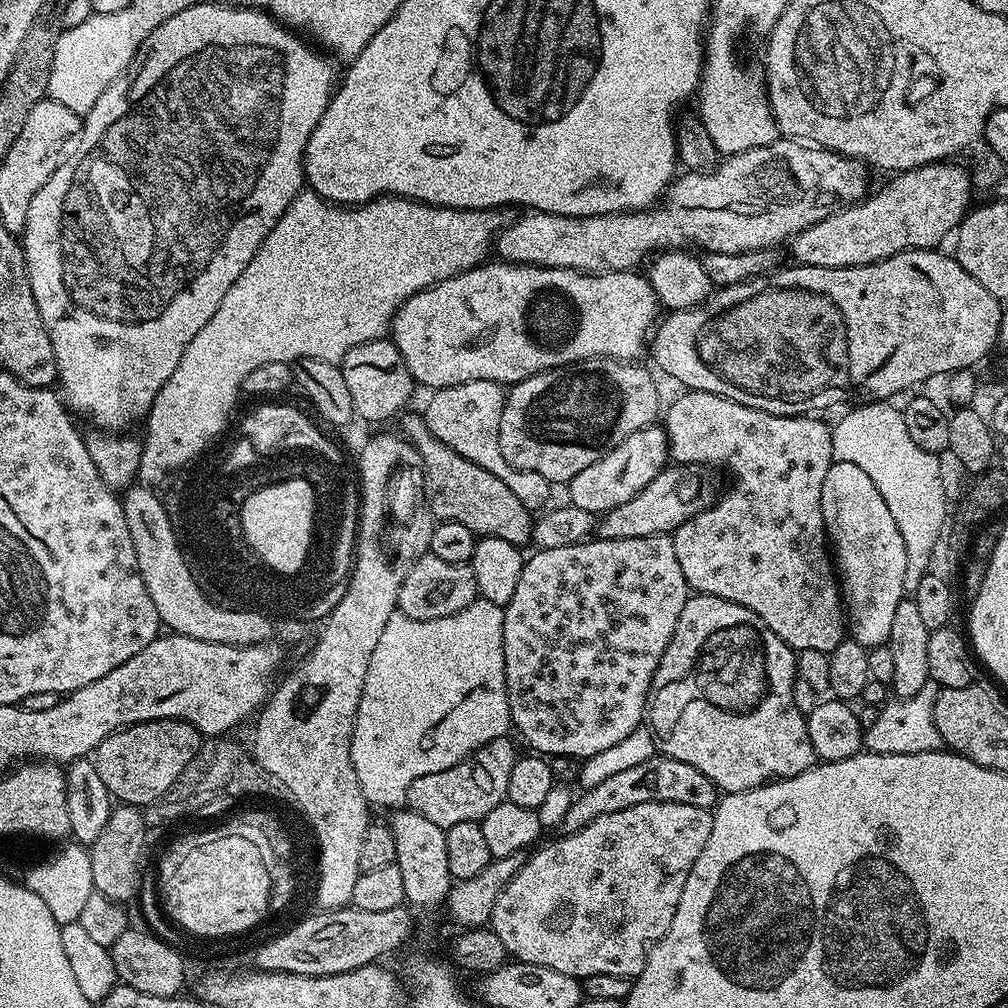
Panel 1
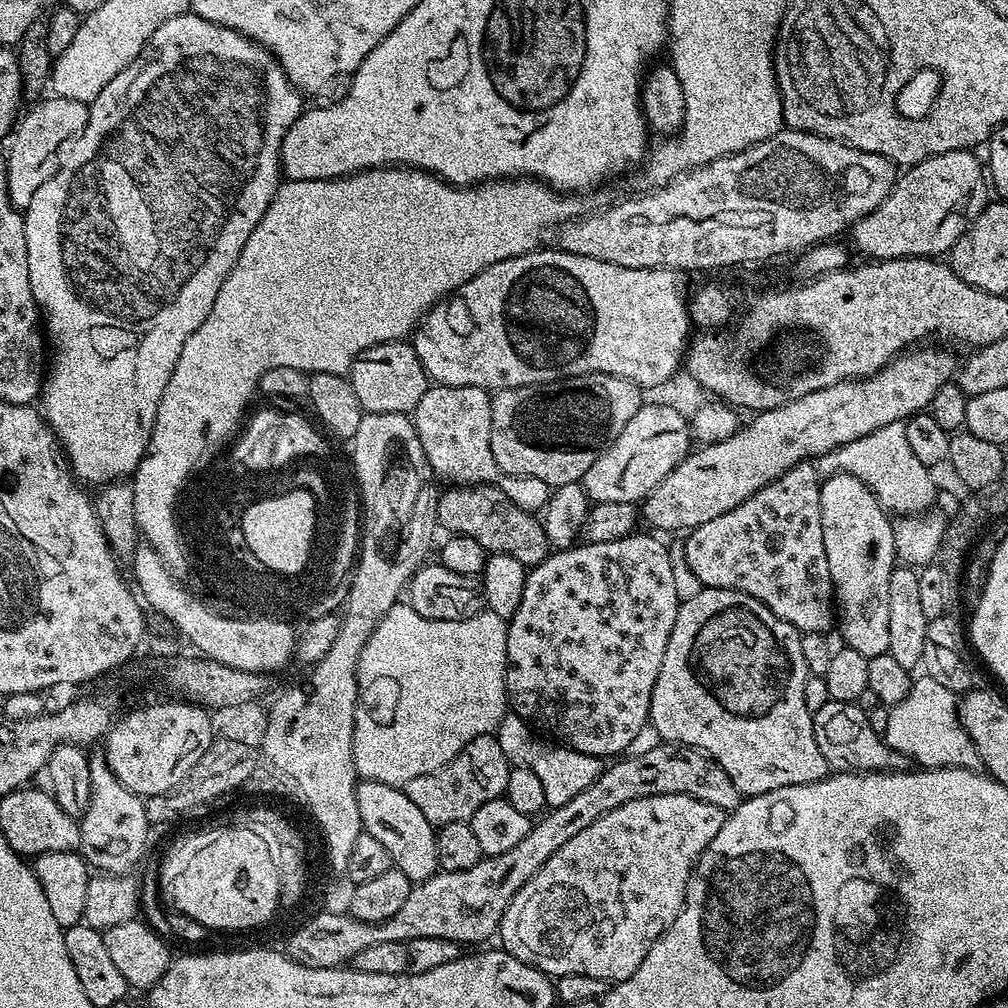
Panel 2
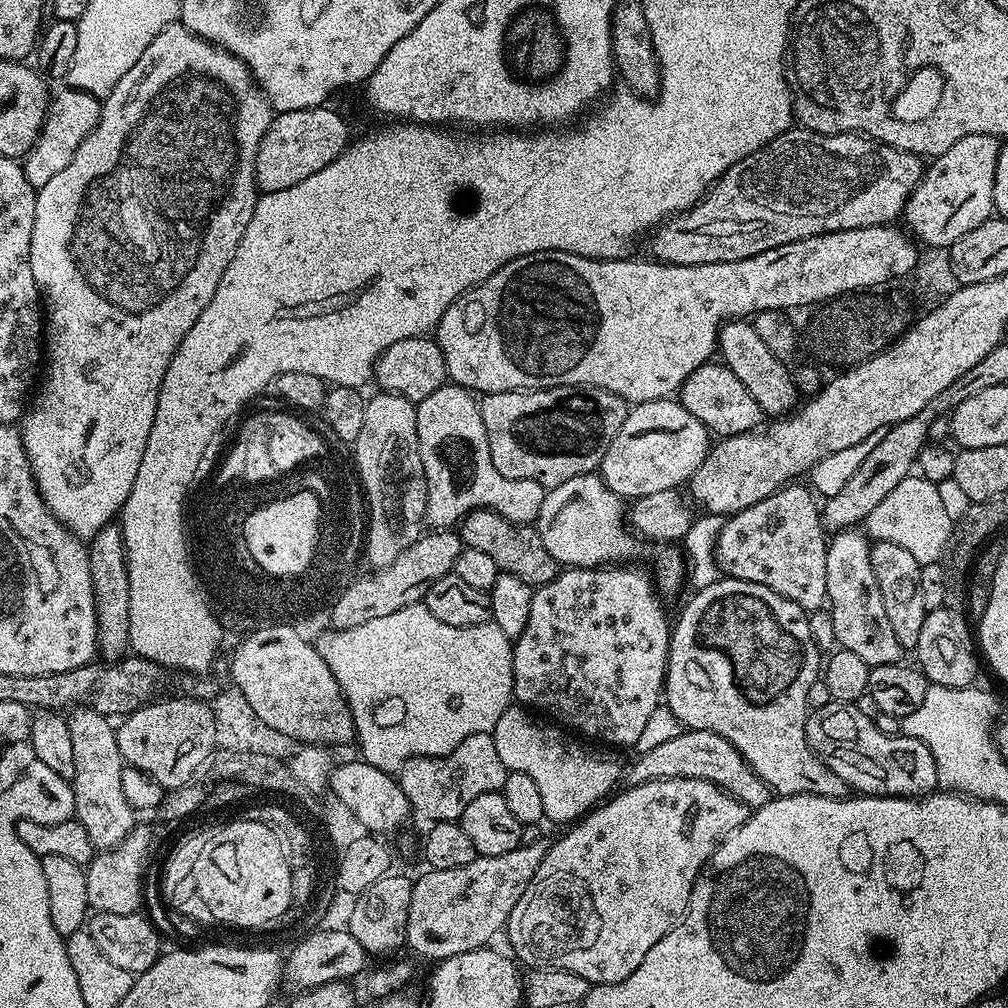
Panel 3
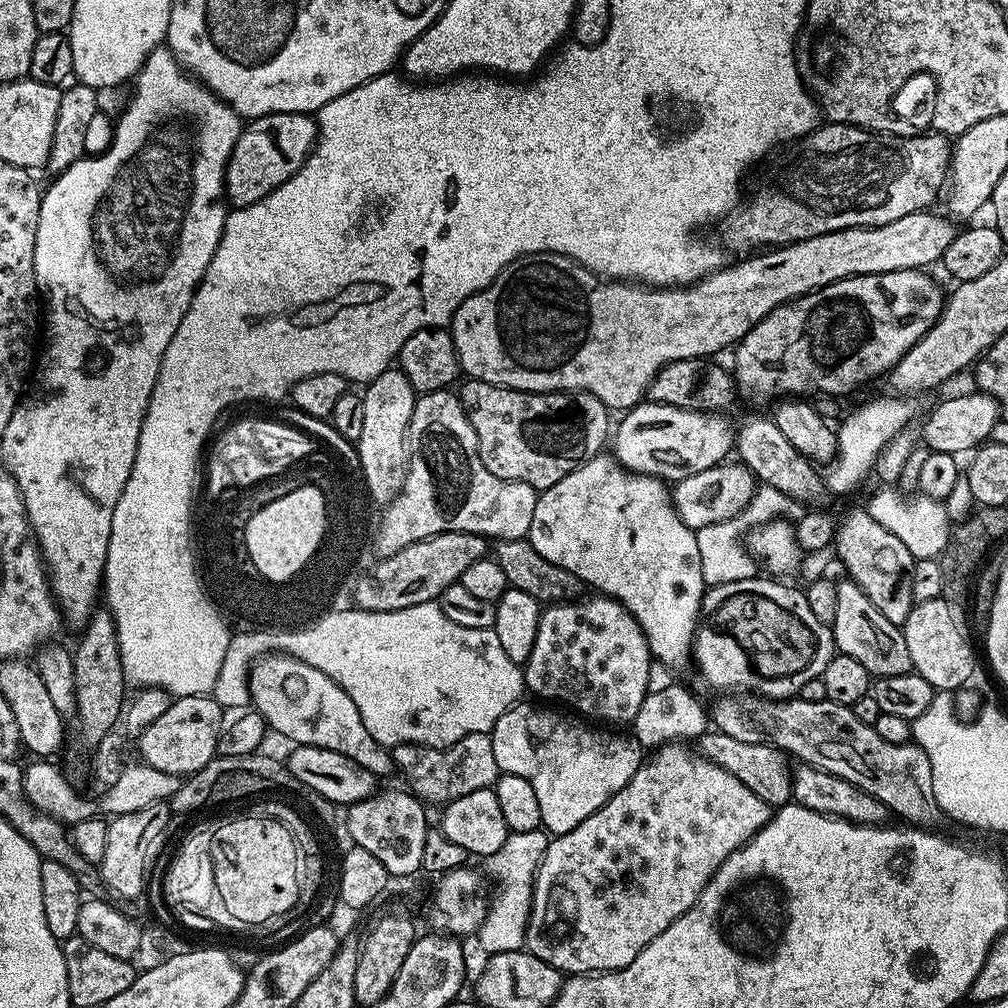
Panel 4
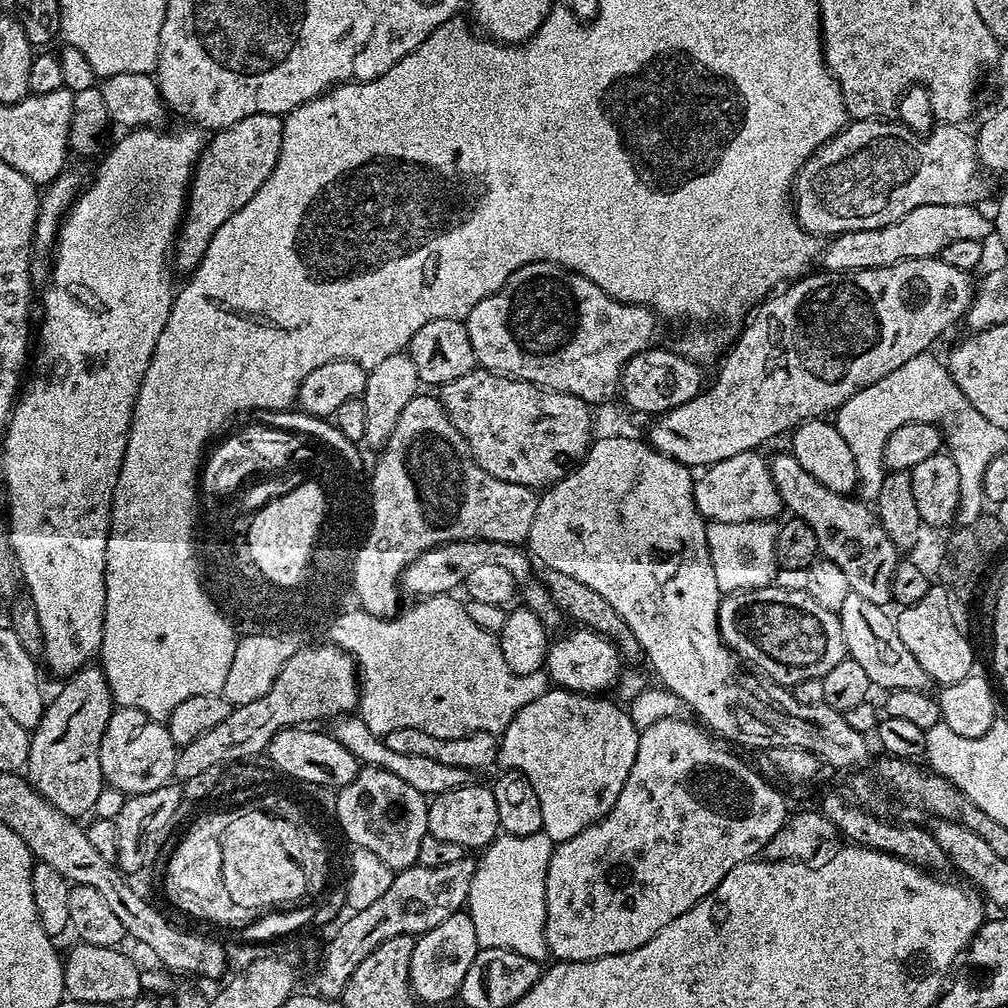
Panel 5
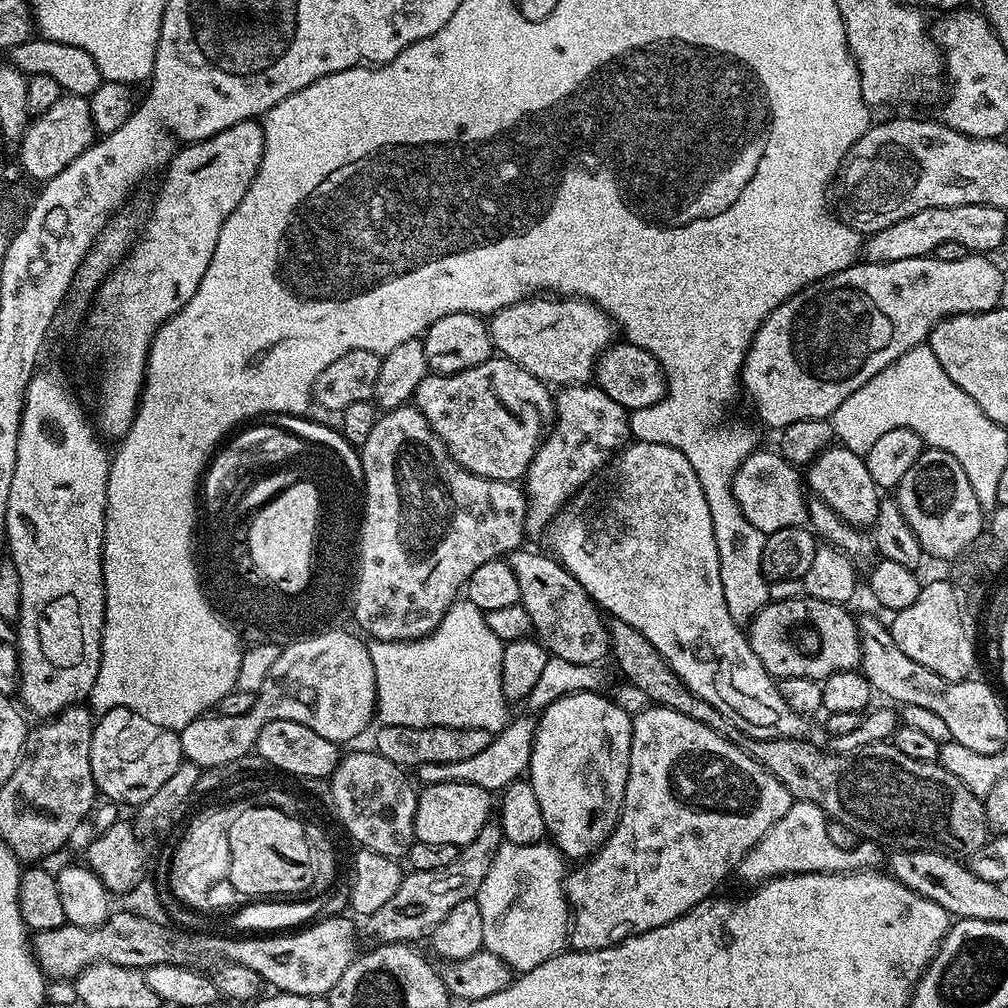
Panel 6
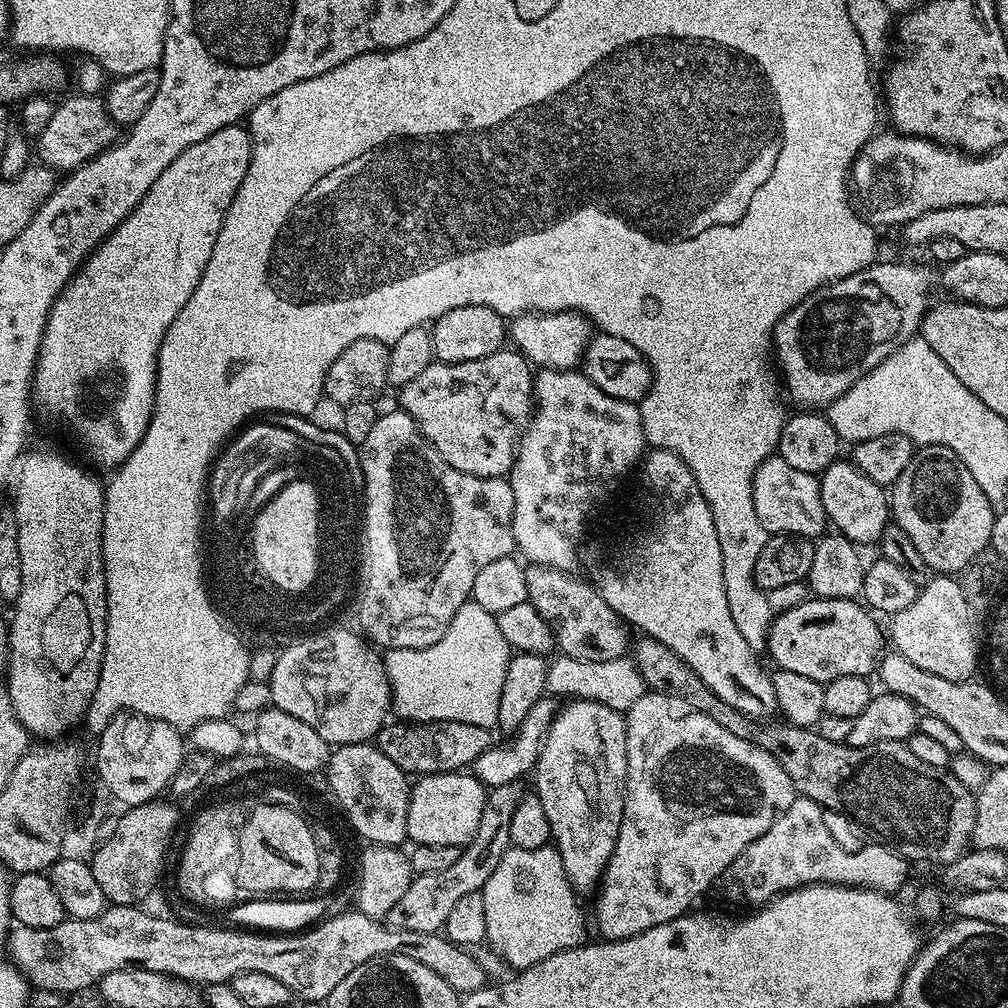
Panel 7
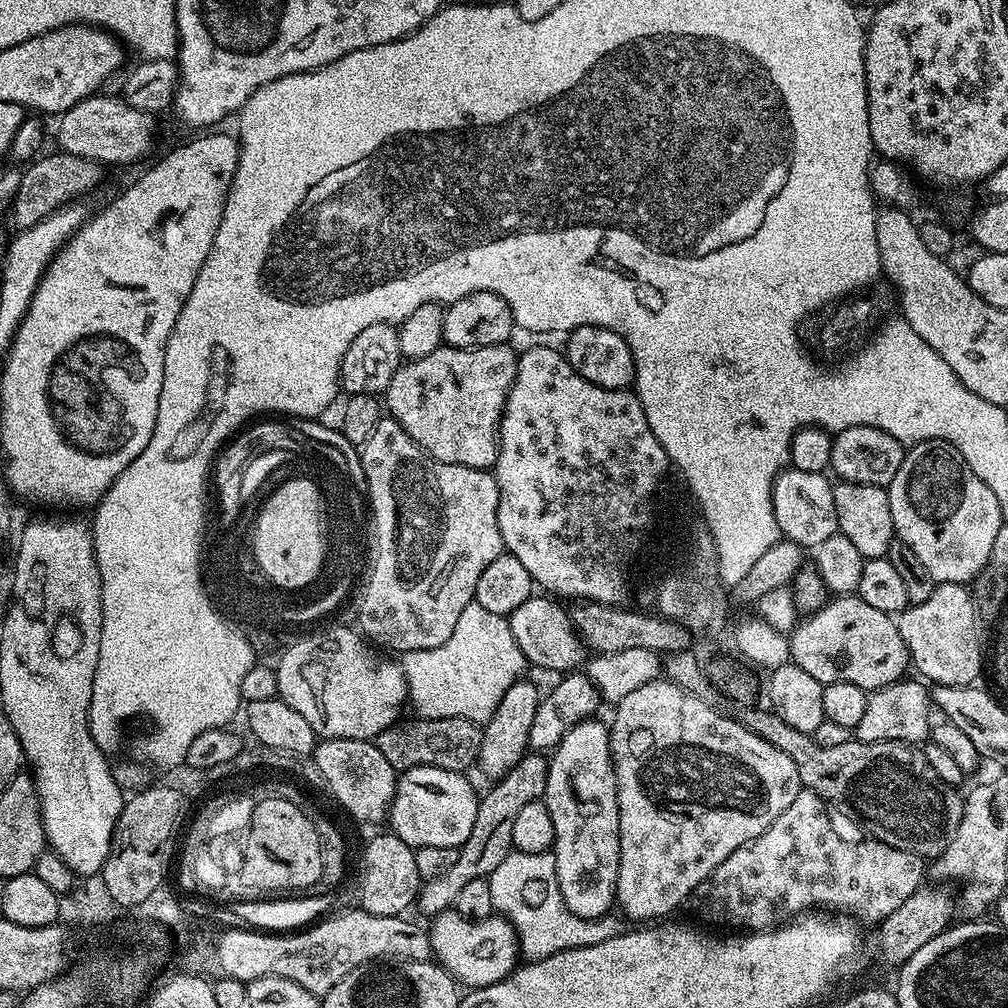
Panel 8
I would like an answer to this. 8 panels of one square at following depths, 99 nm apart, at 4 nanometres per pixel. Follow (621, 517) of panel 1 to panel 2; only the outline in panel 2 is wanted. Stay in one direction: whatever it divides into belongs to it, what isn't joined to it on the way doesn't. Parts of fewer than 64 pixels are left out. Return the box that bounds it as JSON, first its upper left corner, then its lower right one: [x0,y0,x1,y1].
[643,346,958,533]

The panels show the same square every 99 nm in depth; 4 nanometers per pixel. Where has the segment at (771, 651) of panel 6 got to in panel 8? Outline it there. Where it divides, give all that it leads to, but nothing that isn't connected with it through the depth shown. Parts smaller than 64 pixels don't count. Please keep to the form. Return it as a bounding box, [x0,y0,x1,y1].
[790,594,910,690]

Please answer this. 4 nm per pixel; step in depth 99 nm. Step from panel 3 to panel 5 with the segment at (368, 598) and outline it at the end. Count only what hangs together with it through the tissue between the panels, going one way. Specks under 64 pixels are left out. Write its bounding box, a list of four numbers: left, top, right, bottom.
[398,540,534,598]

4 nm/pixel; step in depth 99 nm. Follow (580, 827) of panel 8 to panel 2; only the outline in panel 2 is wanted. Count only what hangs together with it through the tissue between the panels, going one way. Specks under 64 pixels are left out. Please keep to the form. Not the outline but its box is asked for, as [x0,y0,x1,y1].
[494,714,602,808]

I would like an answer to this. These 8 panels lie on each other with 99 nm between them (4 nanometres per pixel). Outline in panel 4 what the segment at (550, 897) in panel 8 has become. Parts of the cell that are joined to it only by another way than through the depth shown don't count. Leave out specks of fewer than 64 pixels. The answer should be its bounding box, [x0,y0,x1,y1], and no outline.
[478,828,549,953]

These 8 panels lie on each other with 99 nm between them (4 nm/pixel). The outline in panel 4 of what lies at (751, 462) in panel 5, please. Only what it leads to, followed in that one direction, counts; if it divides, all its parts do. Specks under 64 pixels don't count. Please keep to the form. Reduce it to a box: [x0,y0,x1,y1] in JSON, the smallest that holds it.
[672,462,758,531]

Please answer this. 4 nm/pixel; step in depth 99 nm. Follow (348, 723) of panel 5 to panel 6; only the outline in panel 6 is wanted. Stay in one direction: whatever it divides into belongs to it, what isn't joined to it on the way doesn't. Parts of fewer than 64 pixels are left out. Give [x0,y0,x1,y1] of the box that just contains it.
[414,716,536,794]

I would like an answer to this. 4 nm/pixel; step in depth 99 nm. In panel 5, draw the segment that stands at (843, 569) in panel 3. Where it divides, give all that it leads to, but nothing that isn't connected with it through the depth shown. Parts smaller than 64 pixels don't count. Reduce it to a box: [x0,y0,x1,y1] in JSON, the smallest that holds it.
[838,592,930,691]

